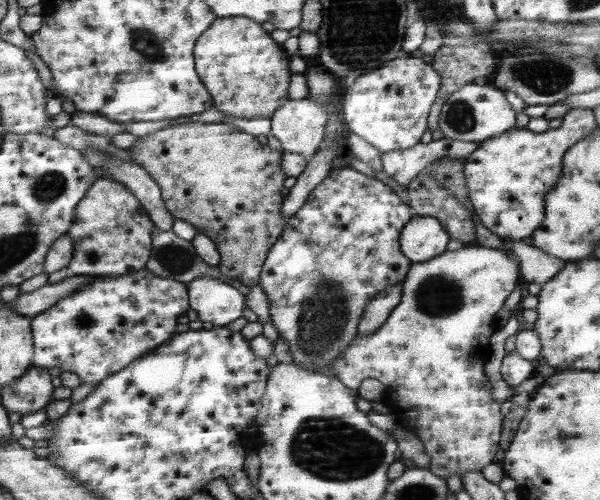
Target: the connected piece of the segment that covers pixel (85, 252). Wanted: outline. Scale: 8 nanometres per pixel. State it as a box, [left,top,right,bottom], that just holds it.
[65,177,154,278]

